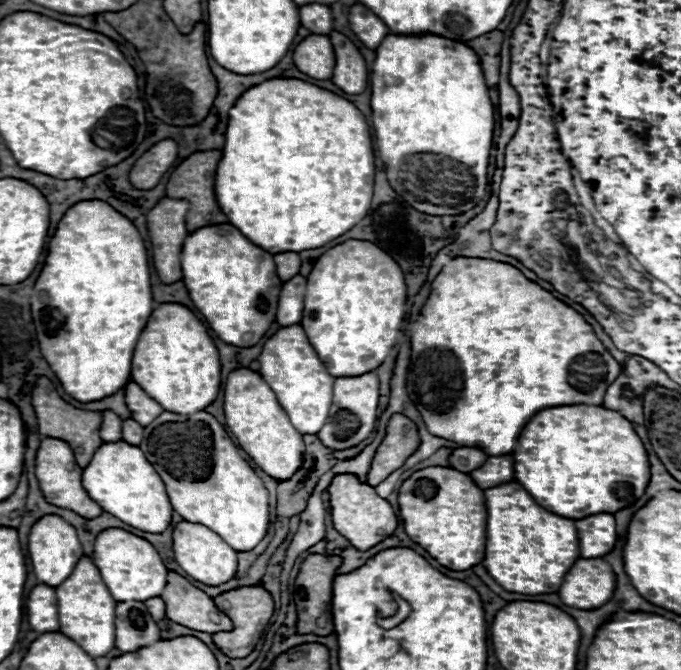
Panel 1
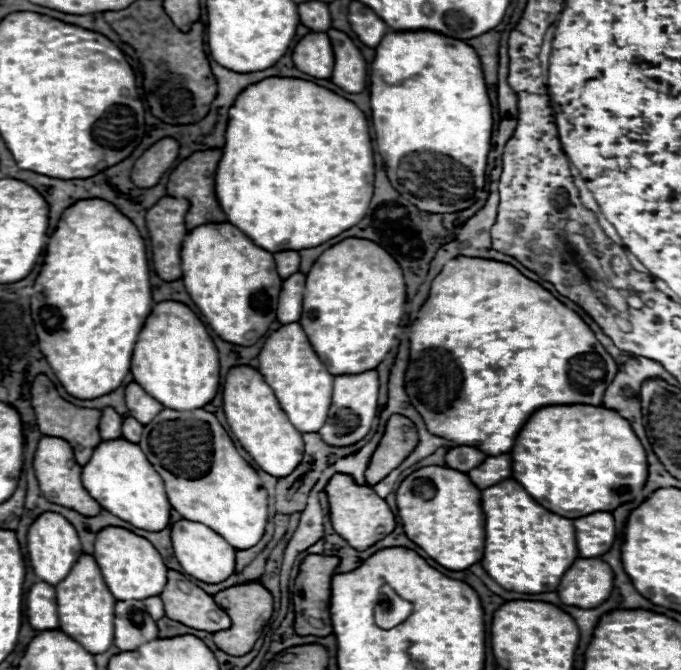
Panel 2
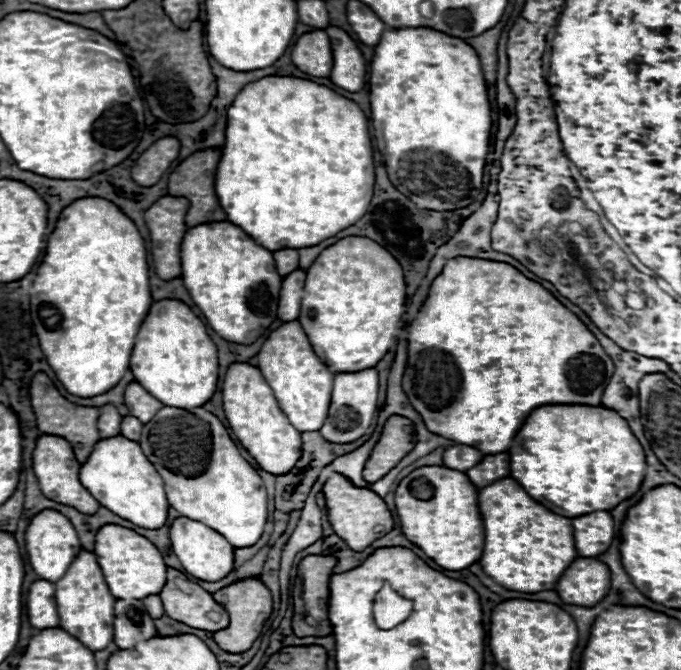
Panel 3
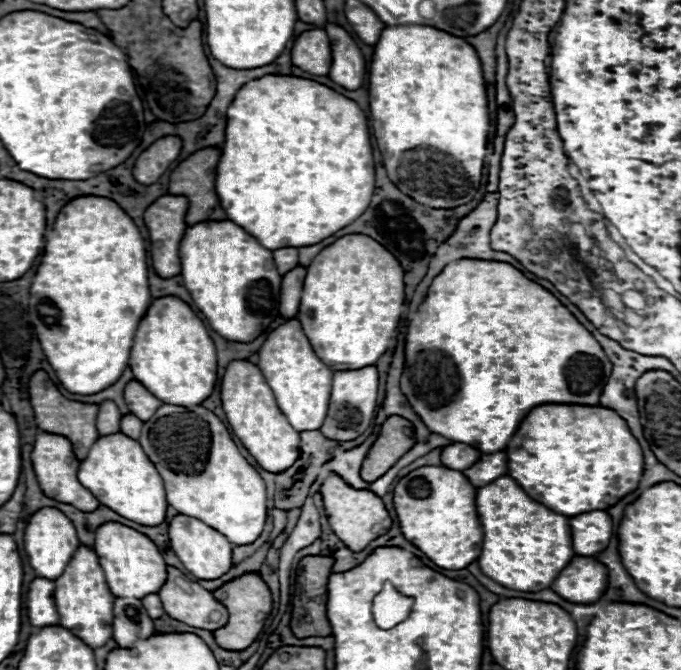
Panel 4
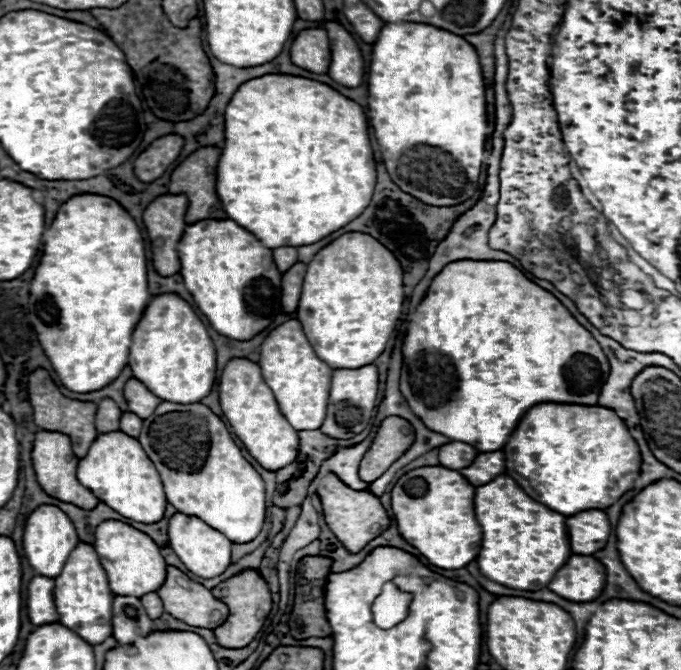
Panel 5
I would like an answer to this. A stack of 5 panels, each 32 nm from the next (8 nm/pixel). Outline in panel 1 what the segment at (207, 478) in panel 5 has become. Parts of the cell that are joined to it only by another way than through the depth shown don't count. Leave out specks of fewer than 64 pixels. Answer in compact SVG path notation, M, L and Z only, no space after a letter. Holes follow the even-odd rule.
M162 412L154 424L144 428L140 450L146 460L160 474L166 484L166 492L172 508L186 520L202 524L216 532L224 542L228 542L236 552L254 550L268 532L270 512L268 512L268 490L258 478L258 474L248 466L248 462L238 454L238 448L222 428L222 424L208 412L196 412L190 416L178 416L172 412Z

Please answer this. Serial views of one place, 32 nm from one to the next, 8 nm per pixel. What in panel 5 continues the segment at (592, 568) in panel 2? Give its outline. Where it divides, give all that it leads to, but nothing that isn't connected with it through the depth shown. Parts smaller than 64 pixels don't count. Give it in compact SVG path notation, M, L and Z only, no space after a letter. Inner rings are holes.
M574 556L558 570L548 586L570 602L592 602L606 586L606 568L594 556Z

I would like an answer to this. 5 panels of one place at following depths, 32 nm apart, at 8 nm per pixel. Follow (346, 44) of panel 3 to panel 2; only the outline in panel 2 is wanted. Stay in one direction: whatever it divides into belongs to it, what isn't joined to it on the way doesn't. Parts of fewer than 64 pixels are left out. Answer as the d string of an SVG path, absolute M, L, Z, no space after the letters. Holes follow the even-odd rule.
M330 30L330 44L334 48L334 76L332 82L350 94L366 88L366 60L354 42L340 30Z

